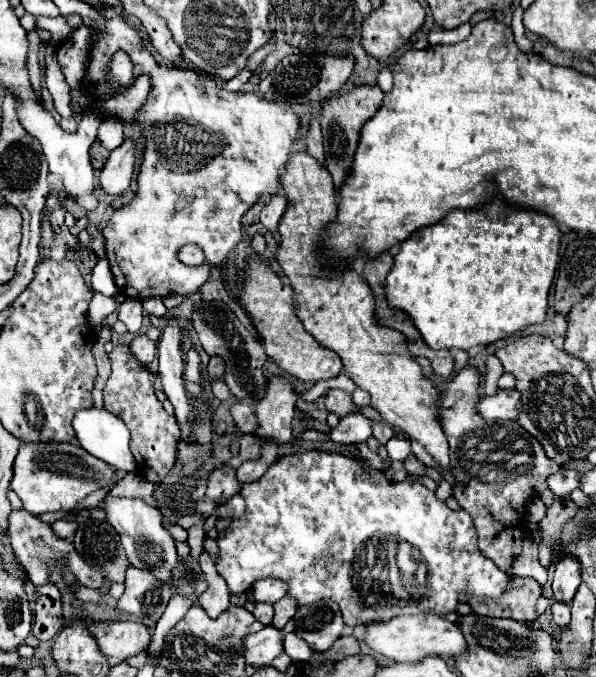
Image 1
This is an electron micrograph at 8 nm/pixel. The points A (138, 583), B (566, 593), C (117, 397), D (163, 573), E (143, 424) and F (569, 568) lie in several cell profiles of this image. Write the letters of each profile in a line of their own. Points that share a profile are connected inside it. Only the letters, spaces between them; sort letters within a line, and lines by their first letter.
A
B F
C E
D

